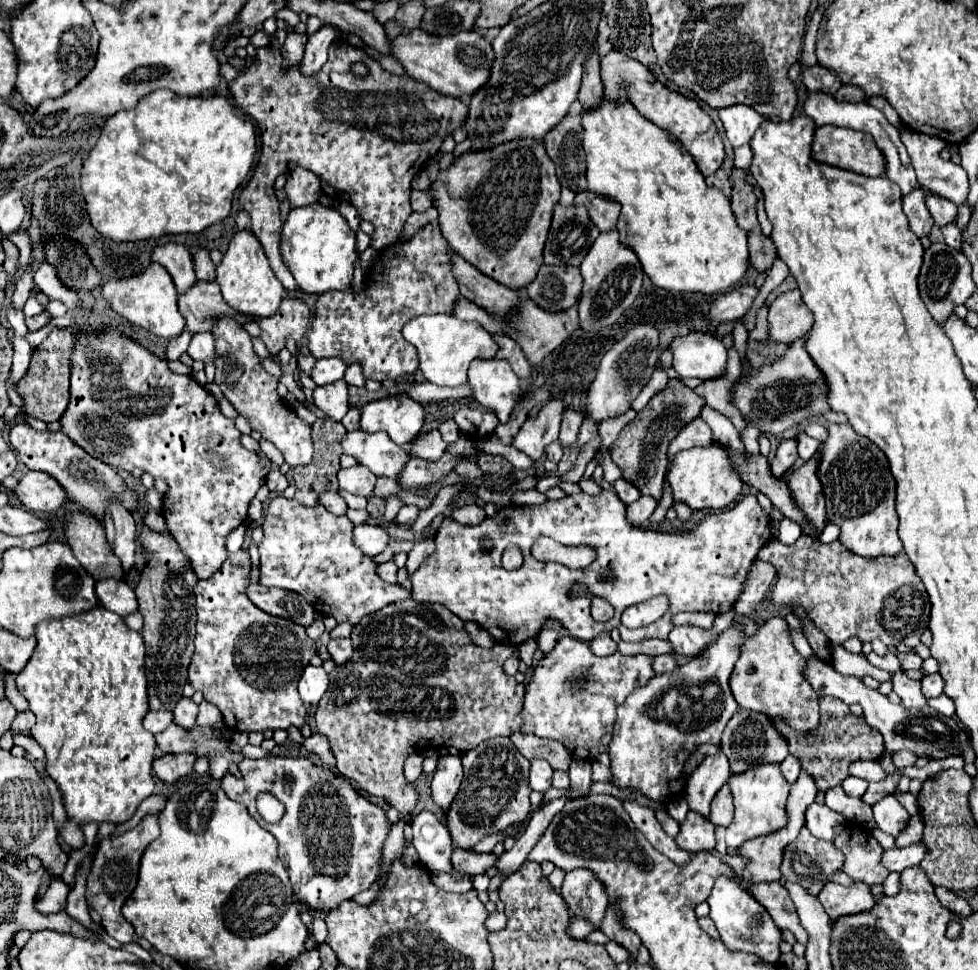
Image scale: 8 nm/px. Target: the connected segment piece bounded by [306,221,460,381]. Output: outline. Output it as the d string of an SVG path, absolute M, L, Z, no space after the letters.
M428 223L422 229L418 229L412 239L408 241L396 241L394 245L378 251L384 255L378 255L374 259L372 271L366 275L366 285L360 295L352 295L350 291L338 291L338 293L322 293L316 303L316 317L312 319L312 329L308 331L306 345L310 353L316 359L322 357L338 357L346 365L360 363L364 369L366 379L384 381L394 379L404 373L414 373L418 369L418 357L414 347L402 337L402 327L424 313L450 313L454 301L458 299L458 283L454 275L450 273L450 259L448 259L448 243L440 233L438 223Z

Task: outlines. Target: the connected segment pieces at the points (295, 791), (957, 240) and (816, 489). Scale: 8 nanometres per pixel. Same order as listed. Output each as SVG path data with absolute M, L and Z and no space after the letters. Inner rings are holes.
M268 755L264 759L242 759L238 763L238 769L242 773L240 777L234 777L230 773L226 773L222 777L222 789L230 799L244 803L248 807L250 815L260 823L260 827L264 827L266 831L270 831L276 837L280 859L290 875L294 895L298 897L300 903L304 903L312 911L332 911L342 901L352 899L356 893L366 891L372 885L372 881L378 875L378 859L382 853L382 845L384 845L384 841L390 833L390 827L392 827L384 809L380 809L378 805L374 805L366 797L362 797L344 777L312 763L308 757ZM286 777L292 777L292 781L288 783ZM262 791L272 793L286 807L284 817L274 825L266 823L260 817L260 813L256 811L254 799Z
M950 223L950 225L942 227L942 233L944 233L946 245L950 245L952 249L962 251L962 233L960 233L960 229L956 227L956 223Z
M818 453L800 469L792 471L788 487L808 519L822 531L826 525L826 499L822 493L822 483L818 481Z

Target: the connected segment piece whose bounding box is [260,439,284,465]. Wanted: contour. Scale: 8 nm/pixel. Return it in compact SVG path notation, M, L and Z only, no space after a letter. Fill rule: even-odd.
M260 439L260 451L270 459L270 461L274 461L276 465L282 465L284 463L284 457L282 457L282 453L270 443L270 441L266 441L266 439Z

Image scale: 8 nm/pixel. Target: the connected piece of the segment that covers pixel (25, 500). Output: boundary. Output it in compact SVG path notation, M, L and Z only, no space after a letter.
M28 471L14 489L14 495L28 511L52 513L68 503L62 485L58 485L48 473L42 471Z

